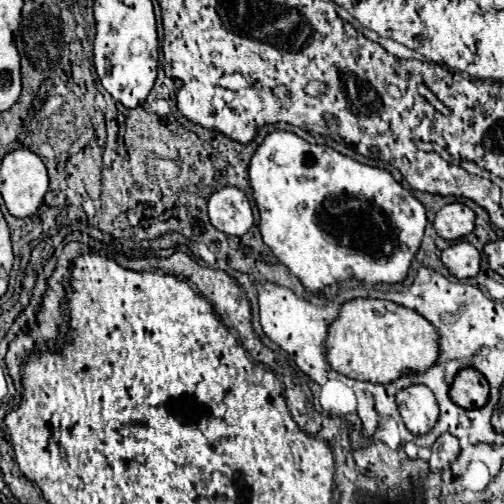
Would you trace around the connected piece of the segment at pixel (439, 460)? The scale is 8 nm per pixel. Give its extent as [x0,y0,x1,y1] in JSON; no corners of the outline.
[430,435,460,471]

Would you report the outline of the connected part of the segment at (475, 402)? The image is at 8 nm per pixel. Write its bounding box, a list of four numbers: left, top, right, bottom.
[448,367,488,409]

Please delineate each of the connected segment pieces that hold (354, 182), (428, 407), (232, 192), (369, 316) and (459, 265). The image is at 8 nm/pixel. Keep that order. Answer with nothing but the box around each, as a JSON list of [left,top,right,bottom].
[[248,129,426,293],[396,385,438,435],[208,187,254,235],[324,297,438,383],[440,241,480,279]]

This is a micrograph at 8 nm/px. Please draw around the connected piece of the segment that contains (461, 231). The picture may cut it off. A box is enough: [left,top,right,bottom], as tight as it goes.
[434,203,474,241]

